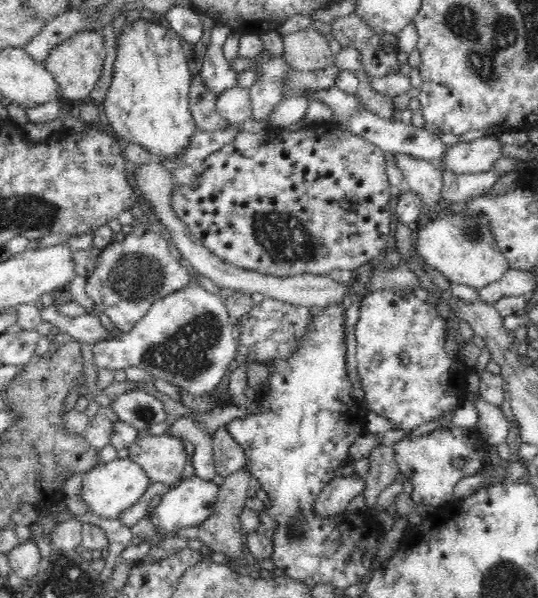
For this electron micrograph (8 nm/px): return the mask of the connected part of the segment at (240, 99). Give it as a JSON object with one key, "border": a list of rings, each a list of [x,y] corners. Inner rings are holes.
{"border":[[[235,87],[223,91],[218,96],[216,107],[228,126],[237,126],[252,114],[250,88]]]}

